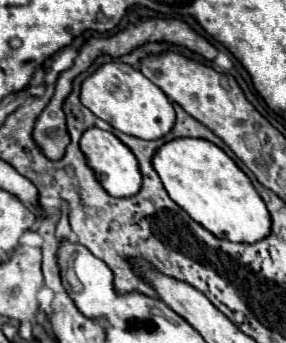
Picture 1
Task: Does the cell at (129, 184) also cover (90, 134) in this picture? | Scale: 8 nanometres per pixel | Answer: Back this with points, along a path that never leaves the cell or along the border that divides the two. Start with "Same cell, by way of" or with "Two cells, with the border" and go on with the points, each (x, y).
Same cell, by way of (95, 150)

